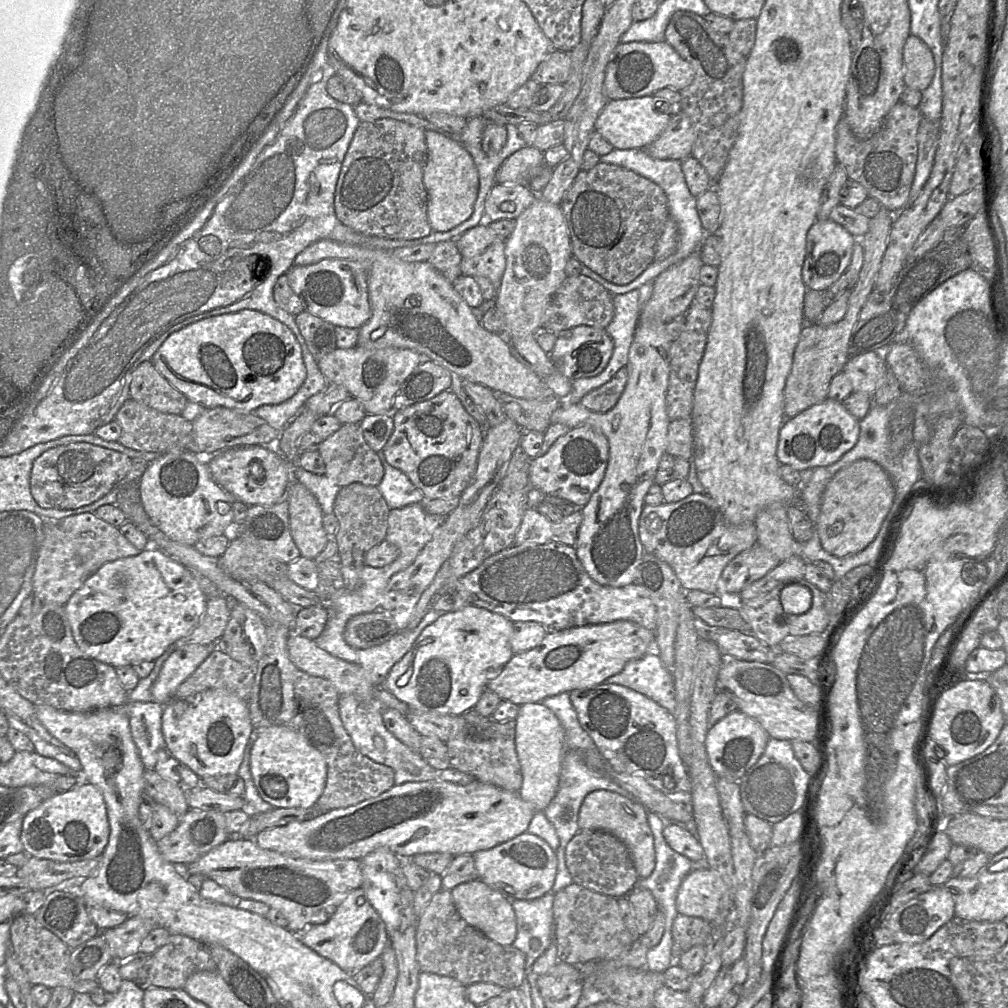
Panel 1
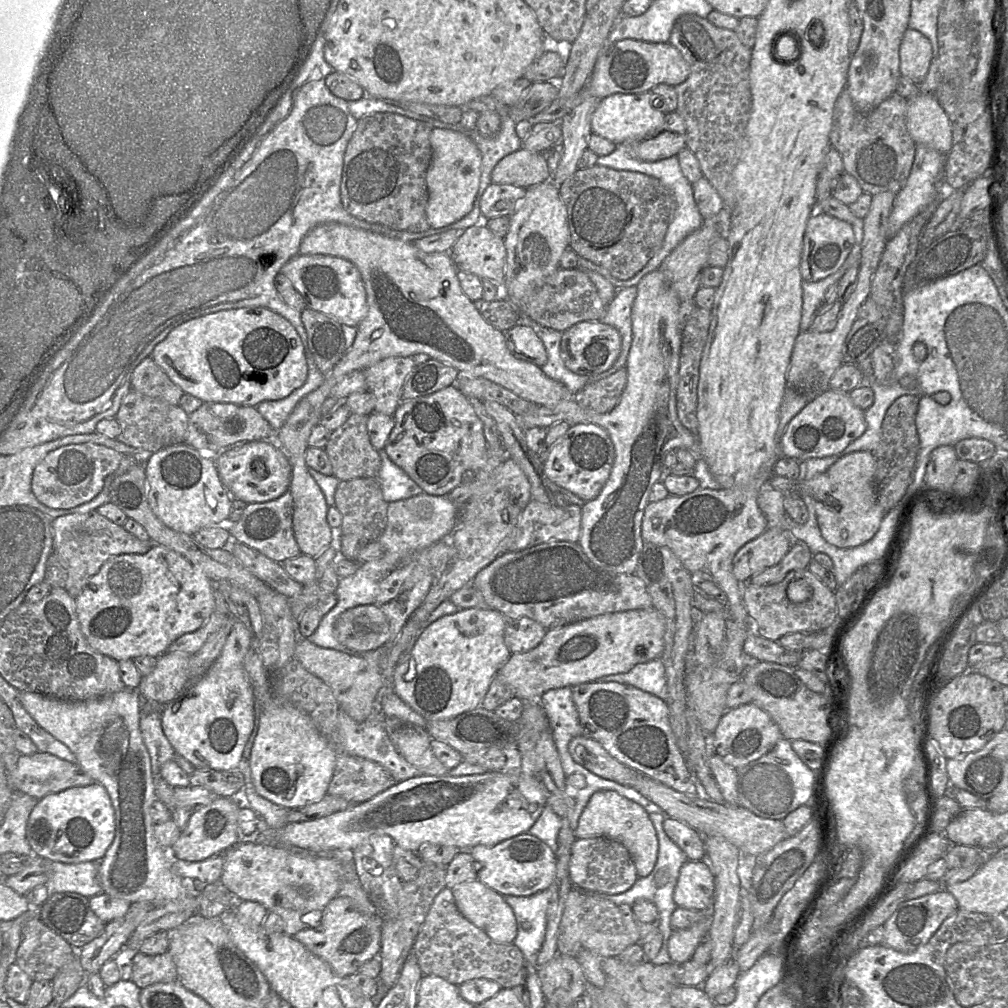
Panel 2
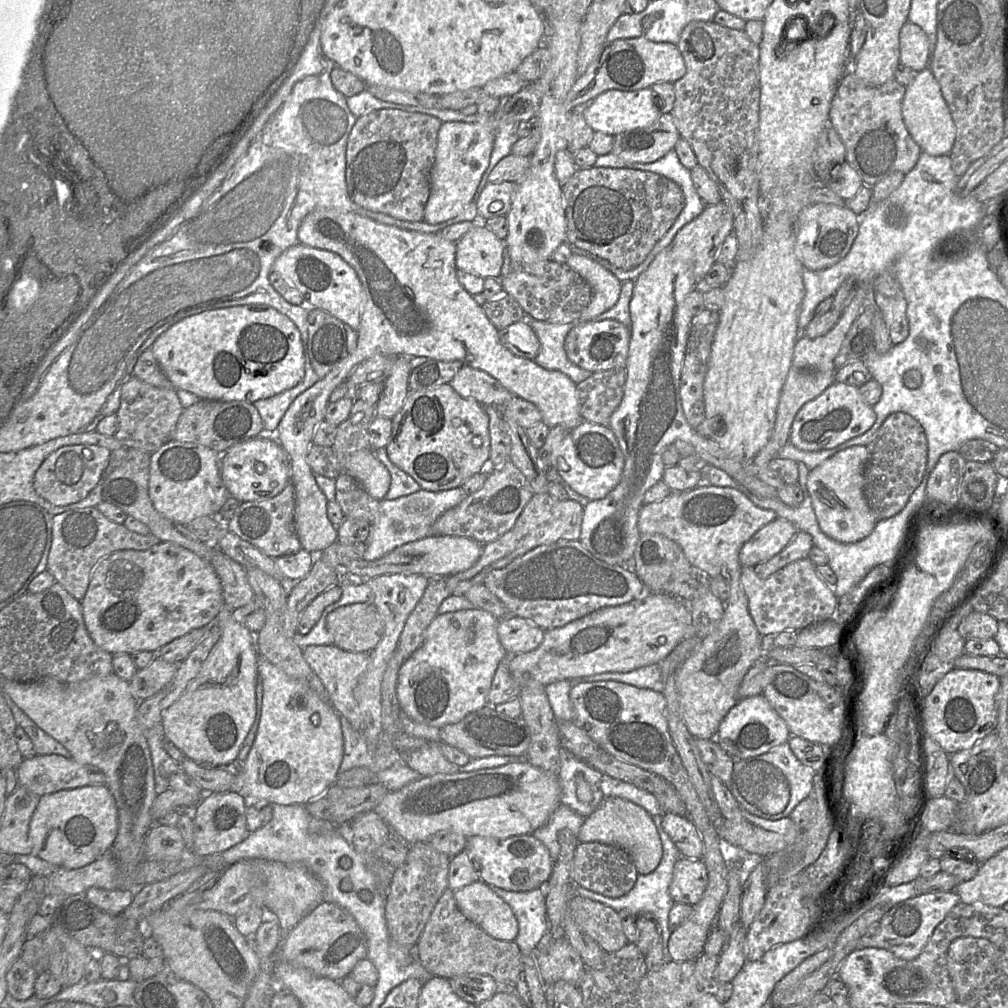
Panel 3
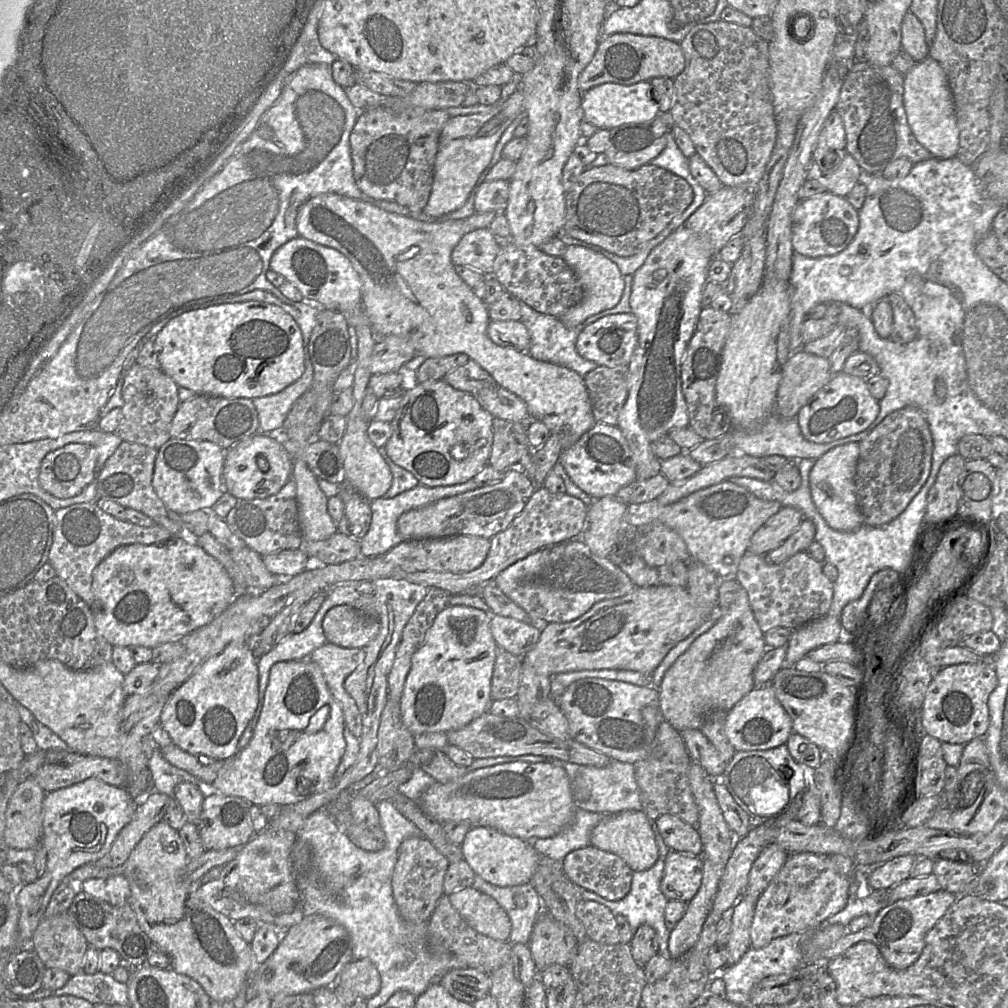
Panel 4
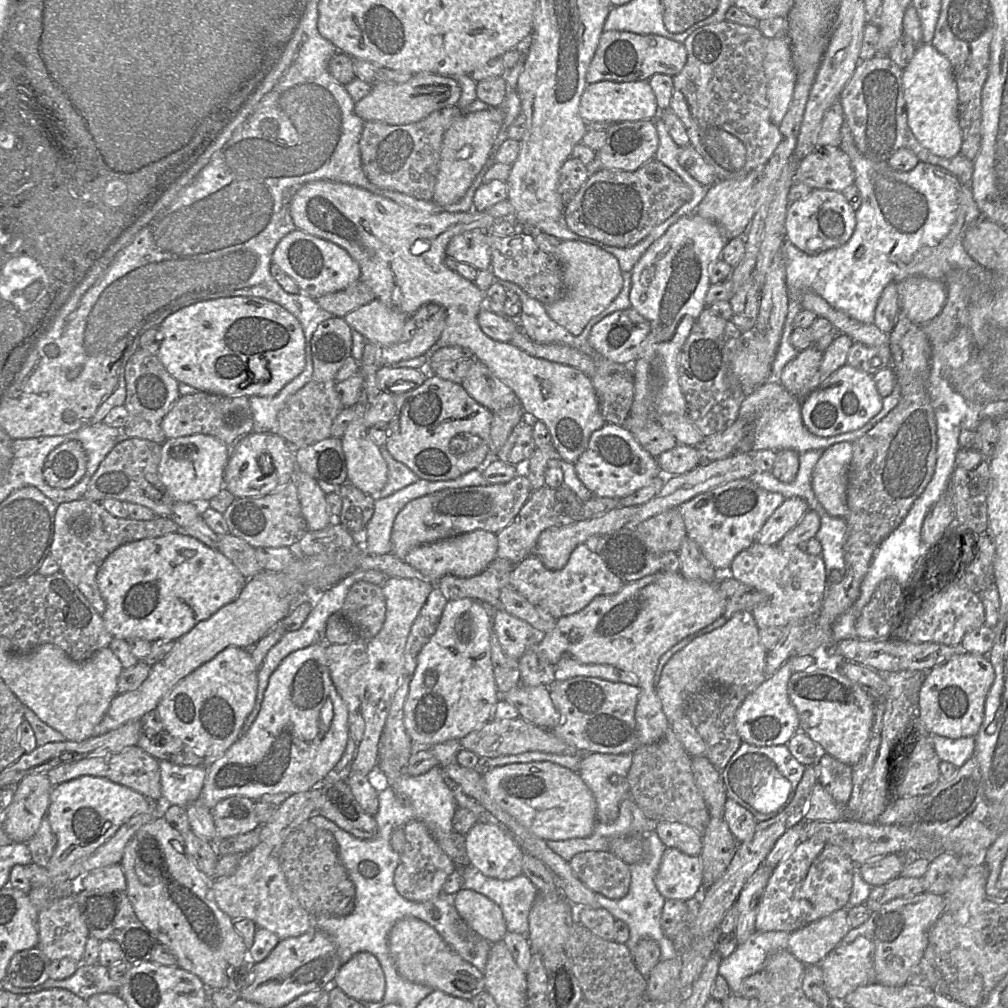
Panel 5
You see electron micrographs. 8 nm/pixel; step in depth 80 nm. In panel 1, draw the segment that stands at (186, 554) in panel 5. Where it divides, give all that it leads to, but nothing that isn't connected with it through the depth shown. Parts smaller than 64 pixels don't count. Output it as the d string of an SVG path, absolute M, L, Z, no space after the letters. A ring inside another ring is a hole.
M150 545L138 555L120 558L103 564L72 594L68 602L64 605L64 608L77 646L88 656L109 664L114 668L118 668L126 665L134 665L141 661L155 661L170 645L189 634L198 625L205 612L207 599L207 596L200 589L198 582L186 566L171 558L157 547Z

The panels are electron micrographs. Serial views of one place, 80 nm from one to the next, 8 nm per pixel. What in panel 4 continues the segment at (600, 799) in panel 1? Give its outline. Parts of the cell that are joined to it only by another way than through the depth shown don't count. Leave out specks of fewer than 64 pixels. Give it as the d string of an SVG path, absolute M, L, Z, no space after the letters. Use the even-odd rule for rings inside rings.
M626 810L607 816L592 830L590 844L619 856L633 871L644 871L651 868L659 856L650 819L643 811Z

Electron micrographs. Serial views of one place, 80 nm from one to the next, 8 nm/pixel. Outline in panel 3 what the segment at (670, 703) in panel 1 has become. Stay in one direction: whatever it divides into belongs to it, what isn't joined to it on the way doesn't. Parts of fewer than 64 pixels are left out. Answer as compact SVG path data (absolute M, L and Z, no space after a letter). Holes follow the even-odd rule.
M659 663L635 669L630 672L606 672L567 681L569 681L572 686L582 682L616 681L638 688L651 689L660 693L663 693L665 687Z

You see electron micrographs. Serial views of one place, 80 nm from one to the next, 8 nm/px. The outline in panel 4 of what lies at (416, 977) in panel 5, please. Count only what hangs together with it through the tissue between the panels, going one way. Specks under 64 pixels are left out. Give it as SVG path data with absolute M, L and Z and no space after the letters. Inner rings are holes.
M465 967L447 971L439 982L453 997L473 1004L490 992L490 975Z

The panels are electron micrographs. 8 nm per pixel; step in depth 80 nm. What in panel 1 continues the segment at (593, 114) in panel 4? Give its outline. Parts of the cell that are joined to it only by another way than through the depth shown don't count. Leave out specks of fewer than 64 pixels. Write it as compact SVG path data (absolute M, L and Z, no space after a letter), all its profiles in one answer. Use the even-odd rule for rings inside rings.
M653 95L609 100L595 122L595 131L616 149L644 149L660 136L670 118L655 111Z

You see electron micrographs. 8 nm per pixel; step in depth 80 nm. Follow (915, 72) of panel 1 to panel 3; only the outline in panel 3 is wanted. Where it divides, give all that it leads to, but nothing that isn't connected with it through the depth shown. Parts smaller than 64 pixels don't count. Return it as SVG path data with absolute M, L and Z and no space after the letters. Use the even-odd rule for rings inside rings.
M907 21L900 31L900 63L920 72L929 67L929 39L918 25Z

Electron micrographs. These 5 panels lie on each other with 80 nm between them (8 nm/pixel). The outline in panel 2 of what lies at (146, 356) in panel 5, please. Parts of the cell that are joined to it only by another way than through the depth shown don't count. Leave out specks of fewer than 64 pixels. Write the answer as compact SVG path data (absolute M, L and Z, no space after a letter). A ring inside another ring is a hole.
M133 389L122 399L115 419L120 425L120 434L116 439L136 450L156 452L167 446L185 443L188 427L185 411L179 405L169 404Z

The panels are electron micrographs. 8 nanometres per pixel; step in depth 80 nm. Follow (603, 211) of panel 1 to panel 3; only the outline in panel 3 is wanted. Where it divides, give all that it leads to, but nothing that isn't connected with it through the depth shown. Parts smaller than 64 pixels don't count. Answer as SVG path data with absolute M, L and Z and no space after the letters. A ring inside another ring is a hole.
M577 169L562 185L566 242L628 271L641 264L685 205L681 188L659 174L630 169Z

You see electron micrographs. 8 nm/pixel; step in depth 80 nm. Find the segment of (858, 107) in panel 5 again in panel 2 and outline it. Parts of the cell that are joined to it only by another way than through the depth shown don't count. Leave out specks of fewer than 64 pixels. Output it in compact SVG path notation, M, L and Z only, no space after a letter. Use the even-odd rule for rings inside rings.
M847 88L838 96L833 110L830 143L840 153L845 172L857 179L863 192L872 196L885 191L898 194L904 186L916 153L916 143L907 129L907 109L908 100L897 92L867 113L862 113L856 108Z

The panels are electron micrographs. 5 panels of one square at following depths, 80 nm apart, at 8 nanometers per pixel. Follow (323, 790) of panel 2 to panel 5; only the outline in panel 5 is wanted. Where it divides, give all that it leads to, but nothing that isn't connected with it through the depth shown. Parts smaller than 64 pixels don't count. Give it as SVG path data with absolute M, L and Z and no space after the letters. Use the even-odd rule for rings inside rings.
M317 642L304 649L297 650L284 658L271 674L267 688L264 692L260 711L246 734L240 735L238 740L236 740L221 757L216 758L208 765L204 786L199 800L211 810L218 802L231 796L244 796L254 801L258 801L264 794L295 794L308 791L324 780L331 772L334 772L336 764L345 751L348 737L348 710L345 702L338 694L331 680L325 651L325 642Z

